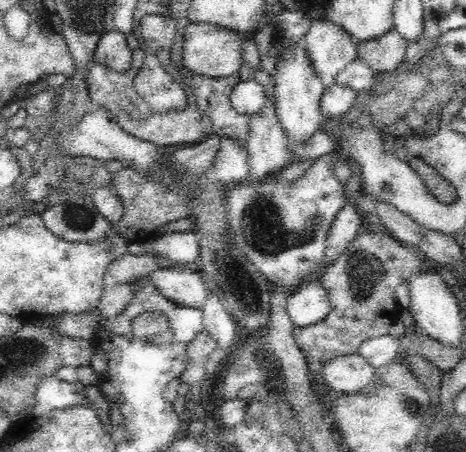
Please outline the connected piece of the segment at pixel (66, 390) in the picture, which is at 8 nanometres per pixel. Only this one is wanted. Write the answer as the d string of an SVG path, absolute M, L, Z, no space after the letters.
M56 375L40 381L36 391L36 402L30 408L30 415L34 417L46 416L53 410L64 410L75 404L87 402L85 384L79 380L73 383L64 382Z

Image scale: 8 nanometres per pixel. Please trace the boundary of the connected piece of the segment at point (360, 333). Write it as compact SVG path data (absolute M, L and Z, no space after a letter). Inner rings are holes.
M367 231L358 234L348 250L332 260L319 278L320 285L328 291L329 316L312 326L294 326L292 332L313 376L320 378L326 362L335 356L356 354L362 342L389 332L402 308L396 300L395 288L418 272L425 259L418 248L404 245L389 232Z

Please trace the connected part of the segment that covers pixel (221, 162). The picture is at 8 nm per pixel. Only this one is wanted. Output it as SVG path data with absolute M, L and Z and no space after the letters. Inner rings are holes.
M220 138L219 151L208 174L211 176L210 181L227 187L249 181L249 154L246 140L238 142L233 138Z

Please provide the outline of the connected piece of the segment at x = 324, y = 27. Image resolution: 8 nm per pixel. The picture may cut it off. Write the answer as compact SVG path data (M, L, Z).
M329 20L311 22L302 40L324 89L336 84L336 76L357 57L356 39Z

